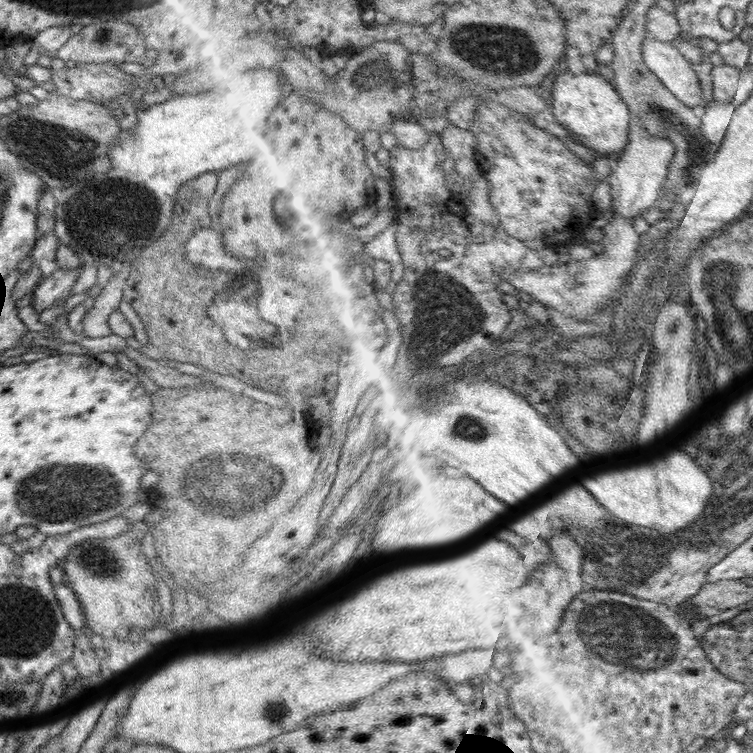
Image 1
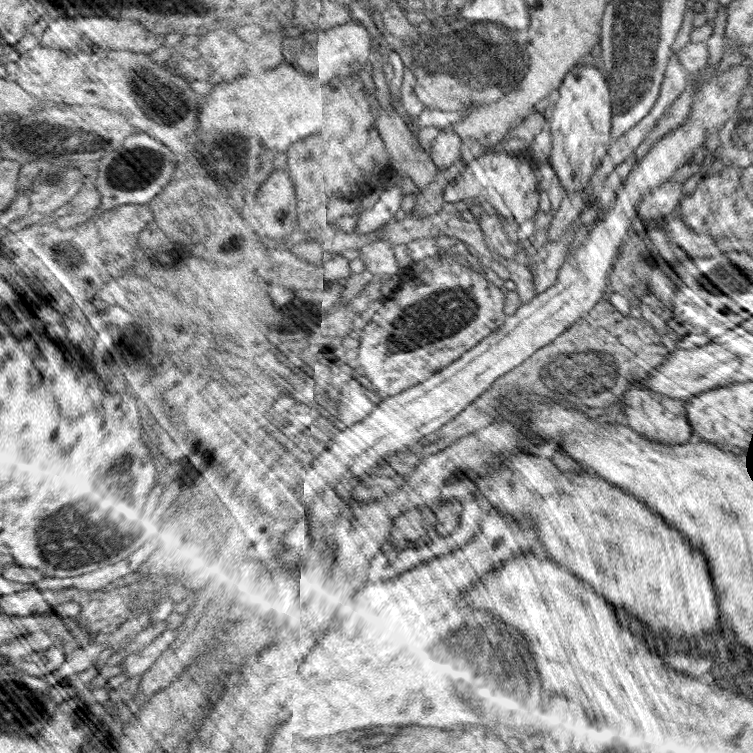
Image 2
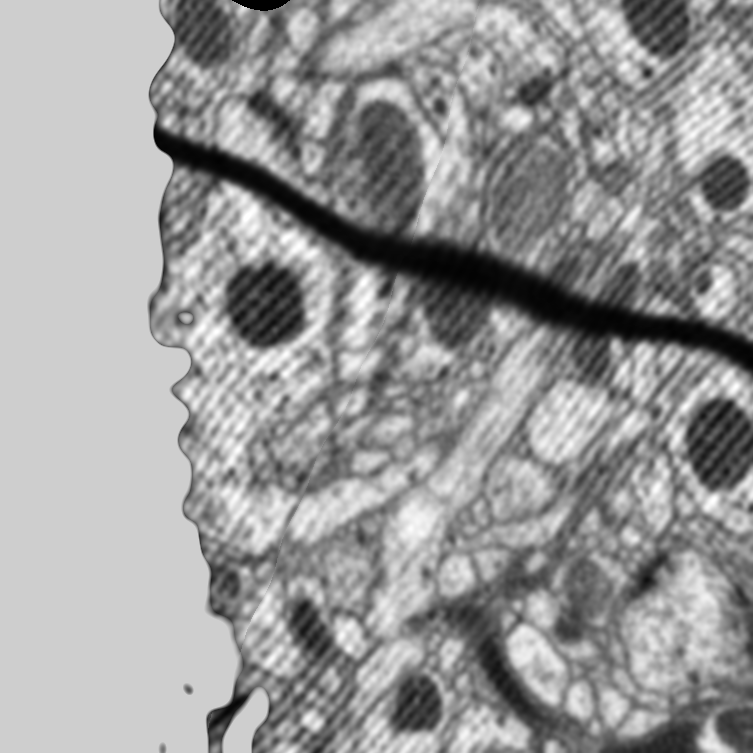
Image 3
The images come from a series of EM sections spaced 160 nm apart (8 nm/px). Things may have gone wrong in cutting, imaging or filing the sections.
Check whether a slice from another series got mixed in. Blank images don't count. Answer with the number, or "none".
3

